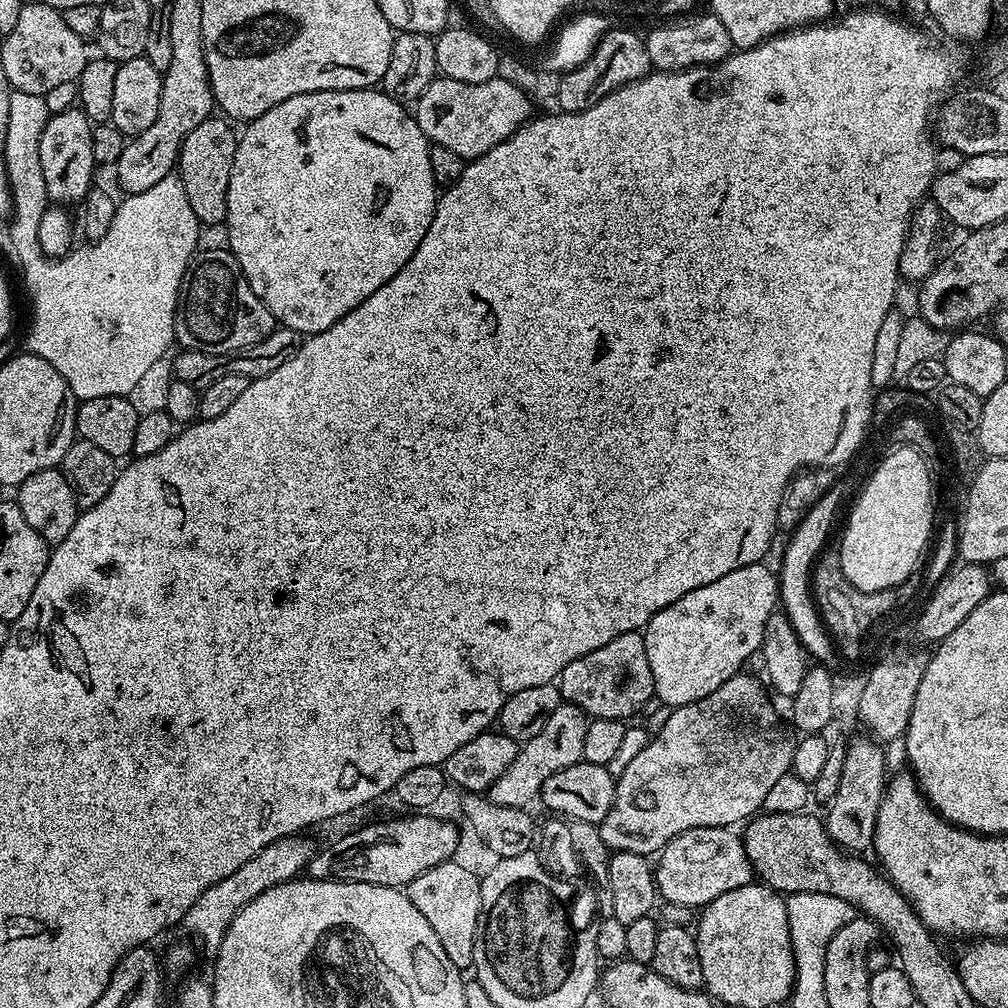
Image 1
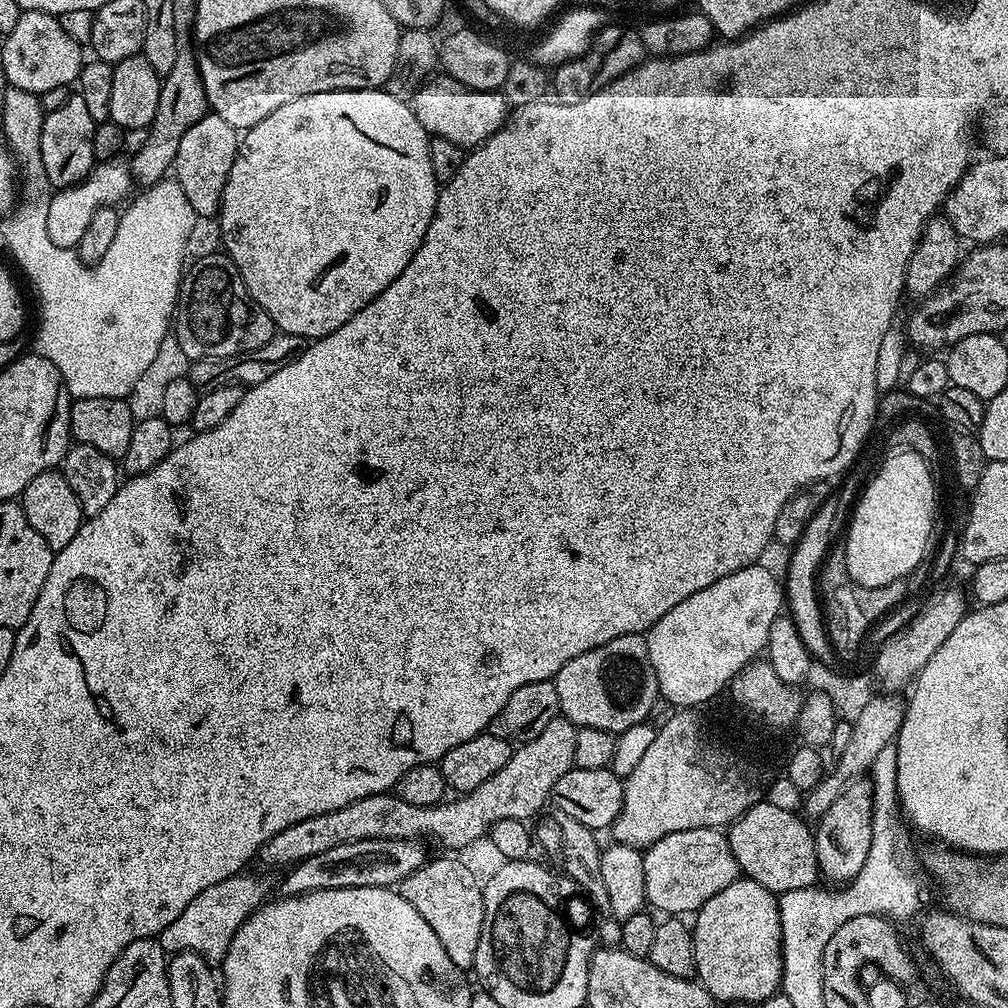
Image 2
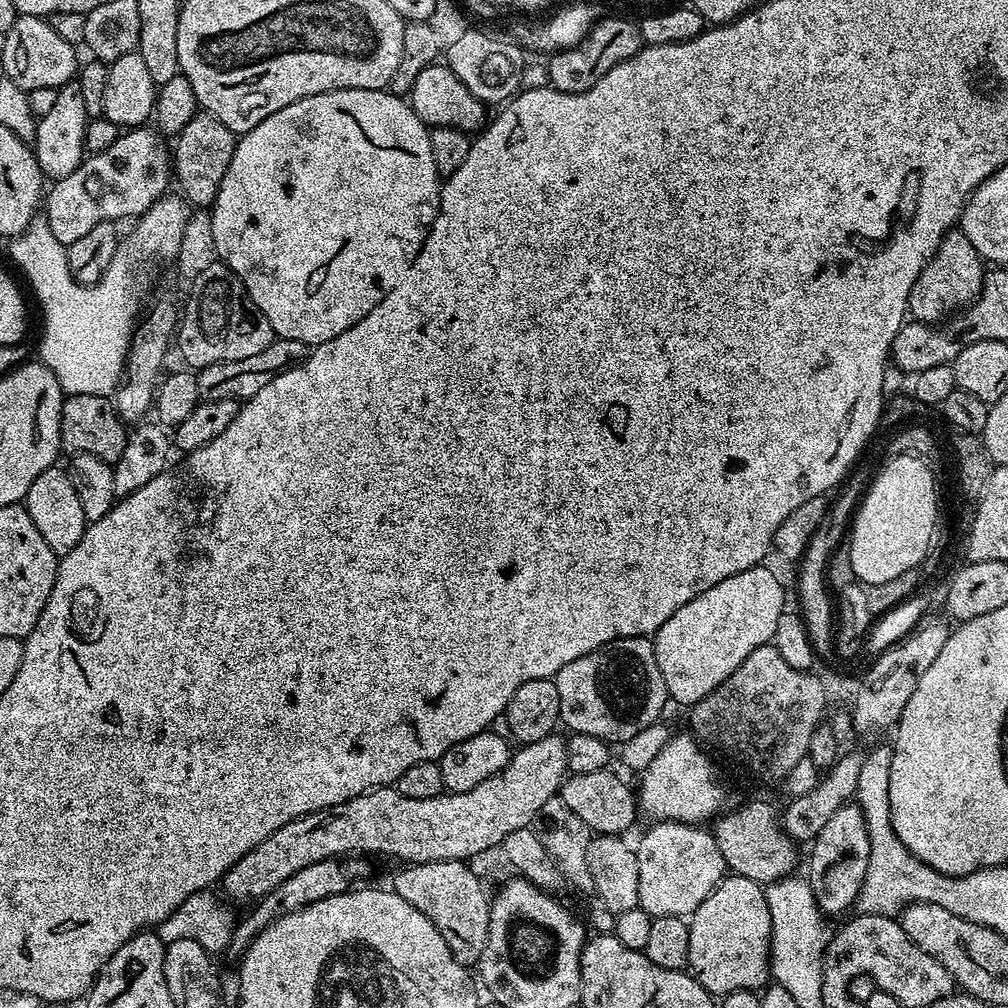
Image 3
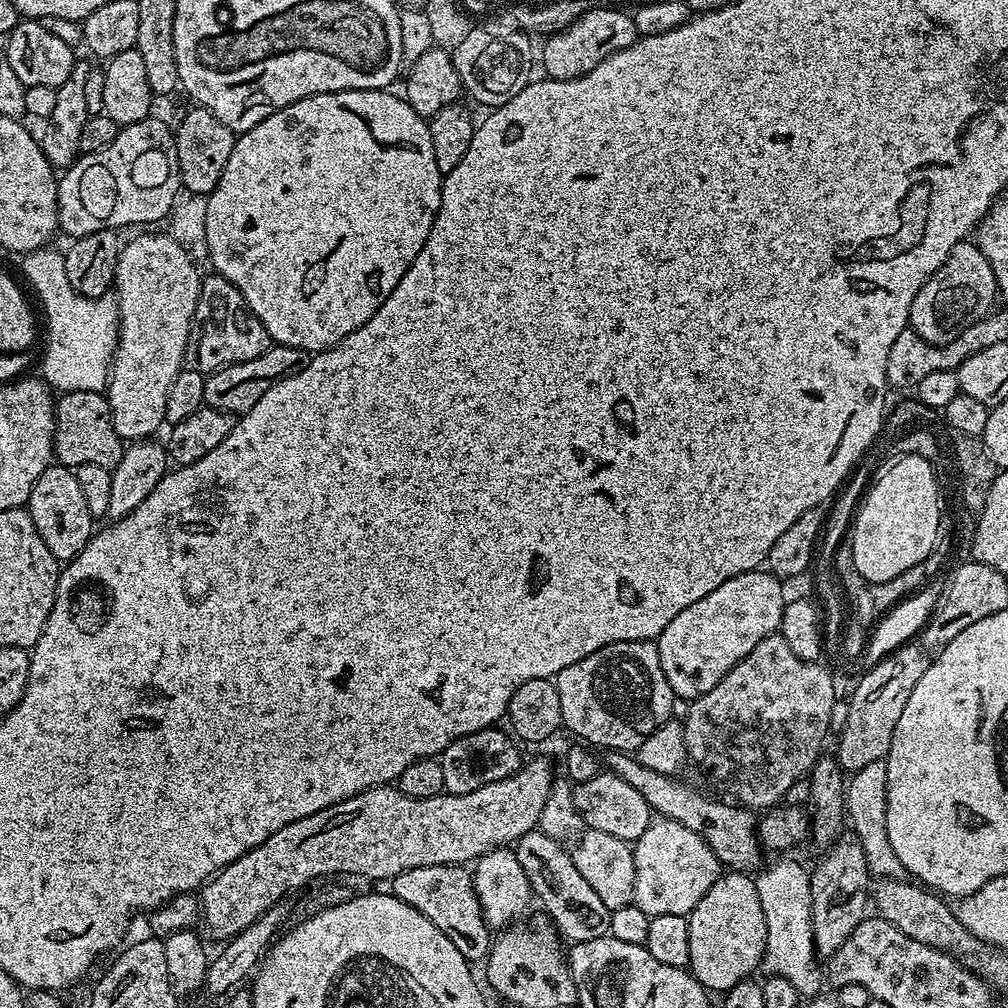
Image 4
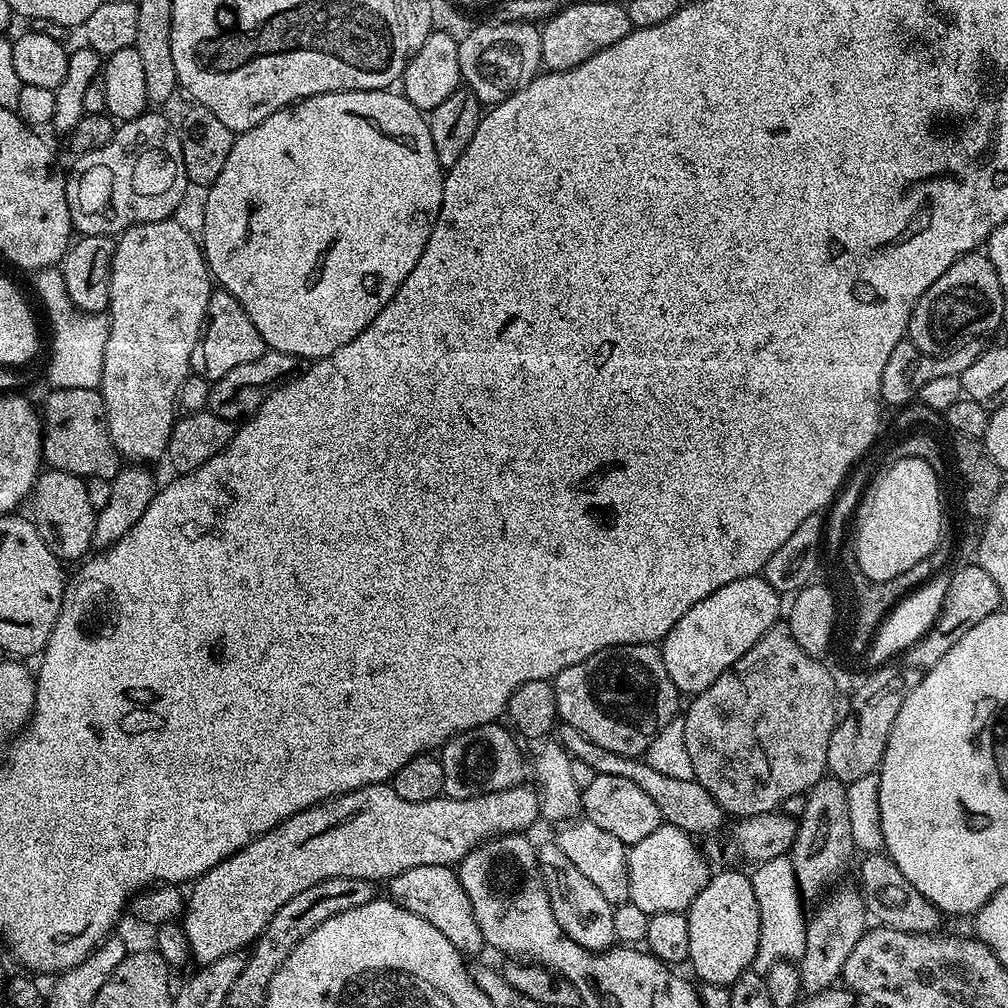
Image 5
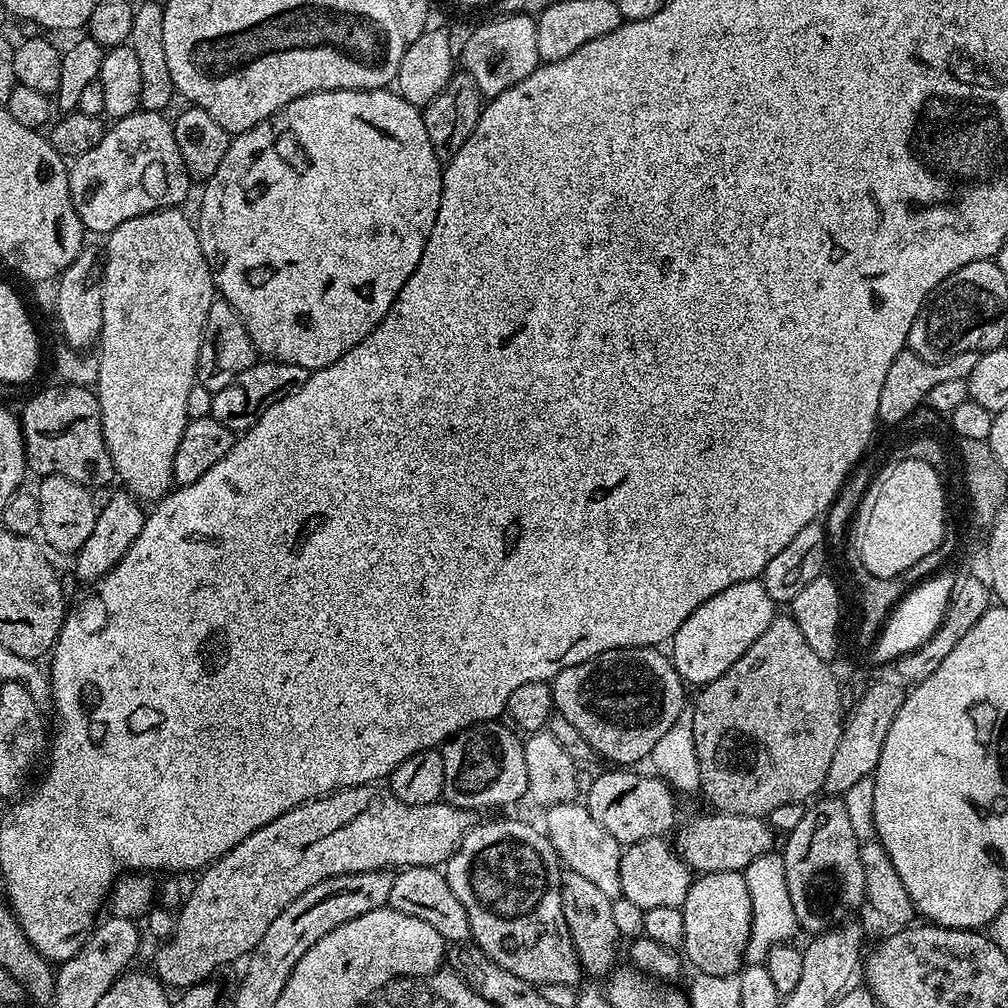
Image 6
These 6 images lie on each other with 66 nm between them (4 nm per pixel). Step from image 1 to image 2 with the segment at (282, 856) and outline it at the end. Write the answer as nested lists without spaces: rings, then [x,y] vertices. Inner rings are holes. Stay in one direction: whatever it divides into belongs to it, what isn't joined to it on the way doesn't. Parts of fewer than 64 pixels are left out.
[[[245,870],[214,886],[206,886],[206,890],[202,890],[202,894],[198,894],[198,898],[194,898],[194,902],[190,902],[190,906],[186,906],[186,910],[182,910],[182,914],[178,914],[178,918],[174,918],[174,922],[160,932],[158,939],[165,953],[199,952],[210,965],[219,965],[230,948],[234,934],[238,934],[238,930],[273,895],[271,892],[277,887],[277,877],[251,876],[250,873]]]

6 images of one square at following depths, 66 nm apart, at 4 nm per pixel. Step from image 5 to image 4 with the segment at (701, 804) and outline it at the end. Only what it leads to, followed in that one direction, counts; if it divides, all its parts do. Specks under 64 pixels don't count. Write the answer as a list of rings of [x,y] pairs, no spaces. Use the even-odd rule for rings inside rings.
[[[607,750],[603,753],[602,764],[607,771],[630,782],[630,786],[634,786],[634,790],[646,798],[648,807],[657,817],[681,823],[687,830],[701,836],[725,869],[752,874],[761,867],[762,845],[758,839],[758,820],[749,809],[735,802],[723,804],[720,800],[711,800],[704,792],[691,792],[686,785],[676,781],[675,775],[656,773],[640,765],[631,752]]]

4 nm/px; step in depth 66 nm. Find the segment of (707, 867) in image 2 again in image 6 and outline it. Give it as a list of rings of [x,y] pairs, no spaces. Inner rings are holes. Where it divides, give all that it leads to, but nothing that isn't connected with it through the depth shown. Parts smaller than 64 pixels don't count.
[[[665,837],[640,840],[629,845],[622,853],[619,874],[622,881],[623,899],[637,903],[643,910],[659,906],[683,907],[692,881],[692,872],[677,855],[675,847]]]

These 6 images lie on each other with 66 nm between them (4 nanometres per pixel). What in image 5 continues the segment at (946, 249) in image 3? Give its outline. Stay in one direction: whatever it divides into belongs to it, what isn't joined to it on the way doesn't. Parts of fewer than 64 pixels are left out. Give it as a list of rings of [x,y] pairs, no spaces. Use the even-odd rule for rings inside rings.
[[[979,251],[960,256],[918,298],[908,323],[907,339],[916,347],[917,353],[925,356],[945,356],[959,344],[987,337],[987,332],[996,332],[1004,320],[1006,301],[1002,298],[1002,282],[988,261]]]

